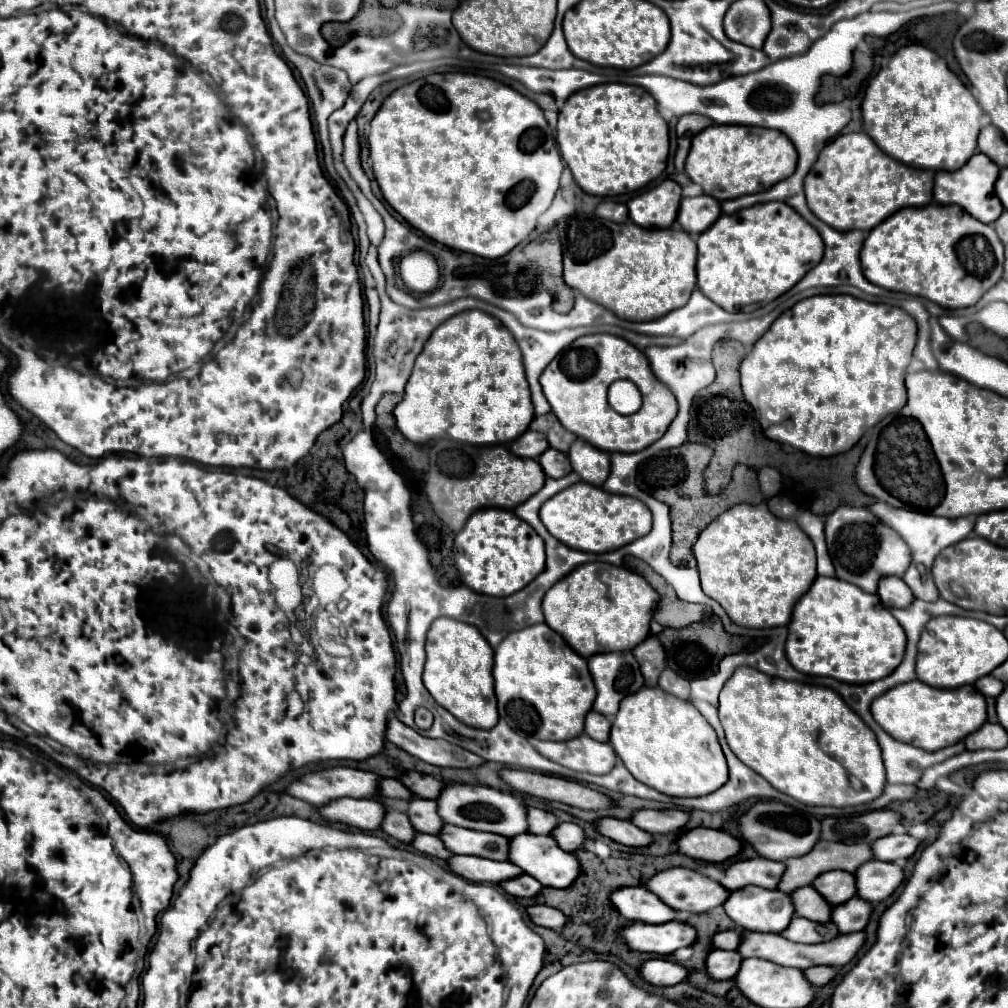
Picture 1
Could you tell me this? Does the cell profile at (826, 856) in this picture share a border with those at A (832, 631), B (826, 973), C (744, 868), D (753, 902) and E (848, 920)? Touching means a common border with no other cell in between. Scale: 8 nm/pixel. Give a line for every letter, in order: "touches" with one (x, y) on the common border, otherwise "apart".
A: apart
B: apart
C: touches (780, 875)
D: touches (782, 892)
E: apart

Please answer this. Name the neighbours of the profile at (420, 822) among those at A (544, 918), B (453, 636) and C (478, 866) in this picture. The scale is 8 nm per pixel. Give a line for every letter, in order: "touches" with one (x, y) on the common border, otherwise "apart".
A: apart
B: apart
C: apart

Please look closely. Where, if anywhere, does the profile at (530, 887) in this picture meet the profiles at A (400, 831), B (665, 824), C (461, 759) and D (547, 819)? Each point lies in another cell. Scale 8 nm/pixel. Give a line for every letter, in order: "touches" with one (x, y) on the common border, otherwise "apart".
A: apart
B: apart
C: apart
D: apart

